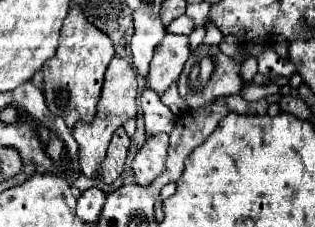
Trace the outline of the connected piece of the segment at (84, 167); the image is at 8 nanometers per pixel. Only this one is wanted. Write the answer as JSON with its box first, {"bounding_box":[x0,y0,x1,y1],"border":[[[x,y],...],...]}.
{"bounding_box":[73,57,137,177],"border":[[[113,57],[107,73],[105,73],[105,83],[103,83],[103,93],[101,99],[97,103],[97,113],[93,117],[93,121],[87,125],[83,121],[77,121],[77,125],[73,127],[73,137],[79,145],[79,163],[81,163],[81,171],[87,177],[97,177],[97,171],[101,167],[101,161],[105,159],[107,153],[107,145],[111,141],[111,135],[115,133],[117,127],[121,127],[127,119],[137,115],[137,77],[133,67],[121,59],[121,57]]]}

